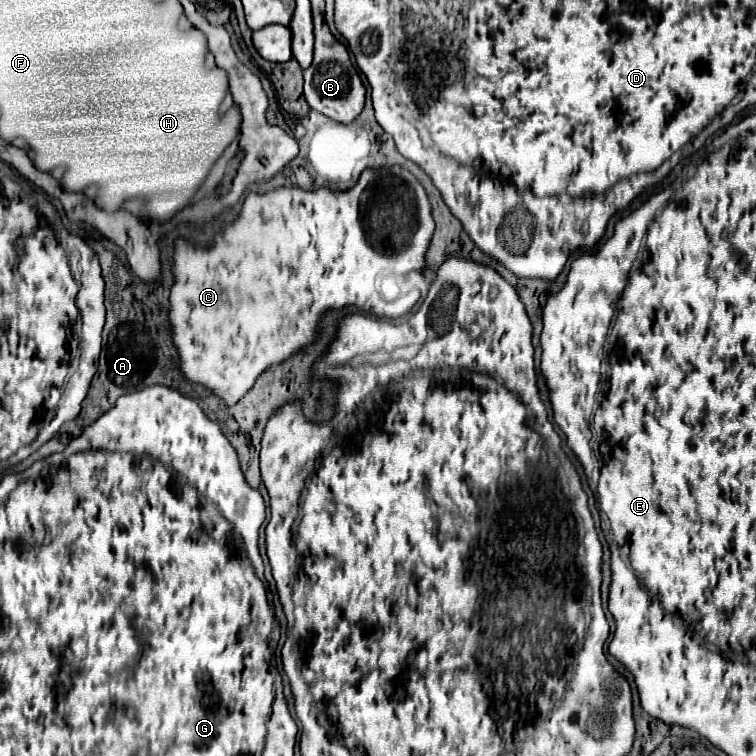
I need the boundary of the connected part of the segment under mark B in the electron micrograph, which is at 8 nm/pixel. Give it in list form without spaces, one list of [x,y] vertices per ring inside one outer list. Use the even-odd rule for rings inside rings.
[[[315,29],[315,57],[305,75],[305,99],[309,107],[317,113],[323,113],[339,123],[351,123],[365,103],[365,85],[357,73],[357,67],[351,63],[347,49],[331,35],[329,29]]]

